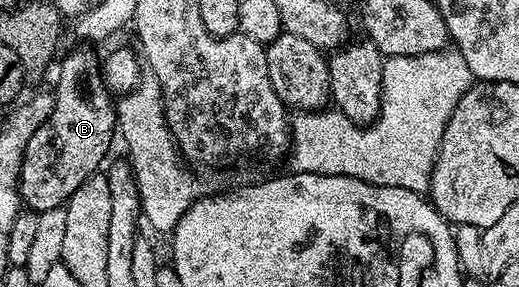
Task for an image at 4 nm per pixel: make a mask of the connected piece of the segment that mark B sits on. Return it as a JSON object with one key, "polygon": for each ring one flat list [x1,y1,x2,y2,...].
{"polygon":[[84,49,88,50,72,50,65,58,63,55,59,59,60,79,54,86,53,111,46,115,43,119,45,122,41,126,39,124,33,129,32,135,28,137,28,143,23,147,24,159,18,189,21,203,33,212,63,207,68,198,74,196,74,192,78,192,82,183,105,165,104,157,108,154,112,134,114,138,117,133,116,107,113,95,104,83,101,55,98,56,92,51,95,49]]}

